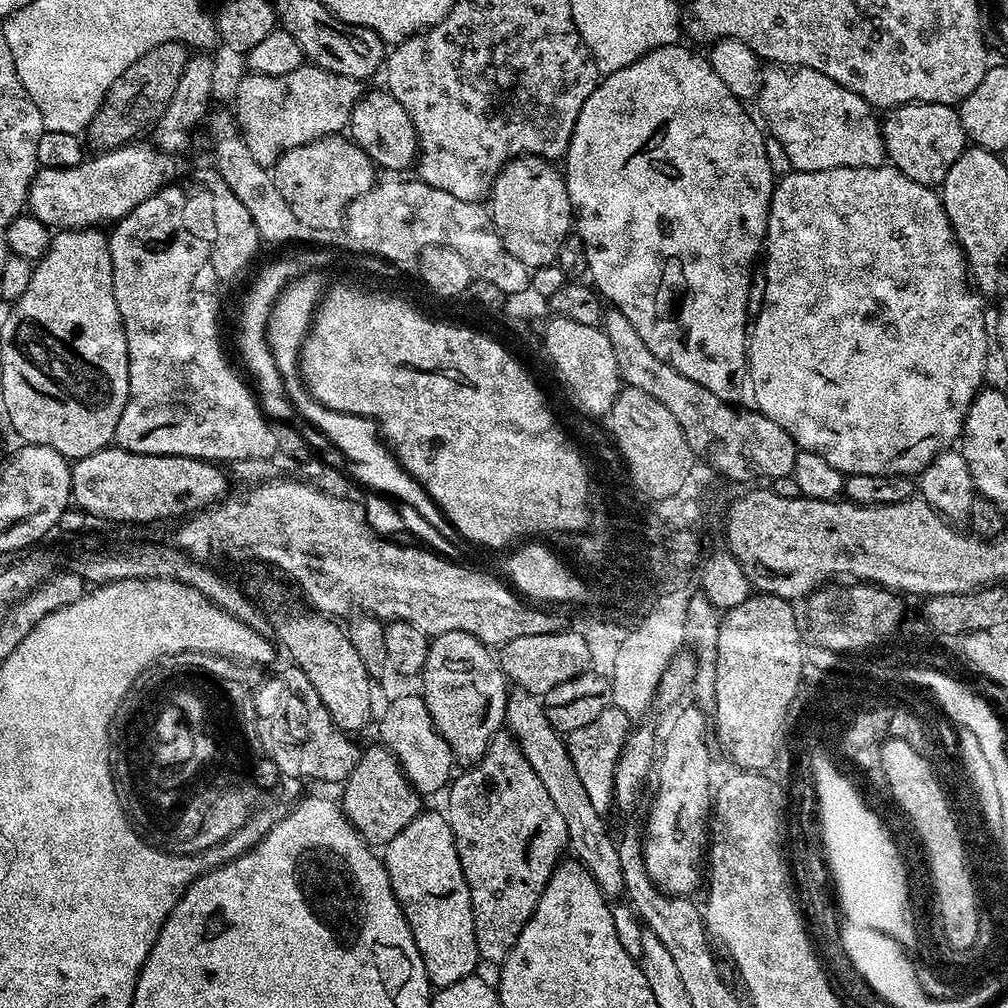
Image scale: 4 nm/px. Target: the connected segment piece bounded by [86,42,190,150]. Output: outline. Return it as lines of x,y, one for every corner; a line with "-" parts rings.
182,42
159,43
142,54
107,91
102,106
86,129
86,136
91,142
97,148
111,150
137,139
142,128
158,120
160,113
173,99
189,55
189,49

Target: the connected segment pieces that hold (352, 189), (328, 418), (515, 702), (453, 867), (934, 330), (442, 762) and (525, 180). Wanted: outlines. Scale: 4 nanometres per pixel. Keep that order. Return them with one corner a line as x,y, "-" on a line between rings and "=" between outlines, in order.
347,135
323,136
314,142
306,142
302,146
294,146
294,150
286,150
278,158
278,162
271,169
272,179
278,186
278,194
286,198
286,206
294,210
294,218
305,228
336,228
341,227
344,214
350,202
354,202
362,194
371,190
377,183
378,169
371,158
357,146
=
320,270
303,273
284,288
282,295
276,300
275,306
270,309
268,315
266,329
268,346
272,351
275,365
278,366
282,386
286,386
286,398
290,398
297,417
310,422
318,430
322,430
322,434
330,438
334,447
342,450
345,461
376,464
376,468
388,468
388,464
392,464
396,458
391,448
384,443
380,429
377,428
375,422
354,414
330,410
330,406
322,406
322,402
318,402
318,398
310,394
306,382
300,376
300,351
305,338
308,337
308,327
312,324
316,307
319,306
326,291
324,274
=
513,687
508,693
504,719
507,731
511,732
516,740
526,762
530,762
530,770
538,774
538,779
542,786
546,786
558,814
562,814
566,822
571,855
592,875
596,885
604,891
605,897
619,897
623,893
624,883
622,862
618,862
616,853
617,841
608,837
604,826
605,817
600,816
598,810
594,810
594,806
590,806
590,798
578,778
578,770
574,770
574,762
570,762
568,757
567,743
562,739
561,733
548,724
541,701
525,688
=
421,811
402,834
383,845
382,859
433,989
454,986
454,982
462,982
462,978
473,975
481,958
474,938
470,886
466,886
462,862
458,862
447,815
443,811
=
894,166
817,172
793,170
779,177
772,190
768,235
762,249
762,271
766,274
766,302
762,302
762,310
750,324
746,380
756,399
755,407
770,418
770,422
778,422
778,426
794,438
797,449
826,458
826,462
830,462
834,470
843,472
845,477
854,474
915,477
936,455
959,441
970,402
974,402
986,384
984,367
988,364
990,324
984,321
981,297
970,283
968,263
936,188
906,178
906,174
=
396,696
388,704
388,709
380,716
379,743
392,752
392,756
400,763
400,771
405,780
421,794
427,792
443,793
453,779
452,764
454,757
448,743
440,737
439,730
430,718
430,710
426,710
423,696
=
520,156
502,169
490,193
490,211
506,250
529,270
555,264
559,246
574,228
564,173
553,161
540,156

